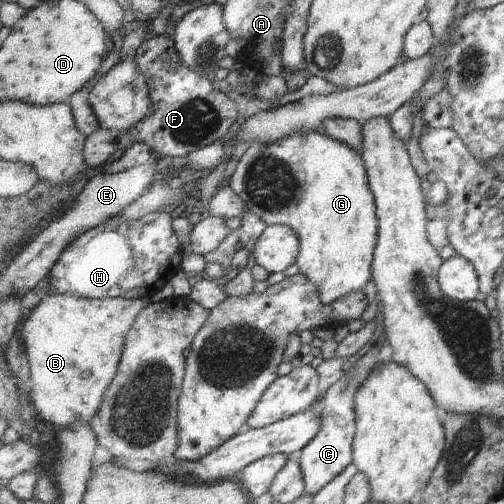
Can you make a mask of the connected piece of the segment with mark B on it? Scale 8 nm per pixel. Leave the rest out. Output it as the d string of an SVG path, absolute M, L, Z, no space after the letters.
M50 291L29 311L23 311L18 338L21 354L29 363L33 379L30 398L41 418L60 427L72 425L73 422L79 421L79 418L91 424L94 414L102 407L105 391L114 379L115 372L118 372L128 330L132 329L138 314L145 306L149 306L148 299L88 299L74 294Z

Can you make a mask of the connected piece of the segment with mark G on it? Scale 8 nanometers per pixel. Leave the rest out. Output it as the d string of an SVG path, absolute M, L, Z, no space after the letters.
M319 130L294 132L285 135L271 145L255 141L248 146L241 159L236 162L234 173L227 180L228 185L247 203L250 212L257 215L263 222L269 224L283 224L290 226L298 234L301 241L300 256L298 258L299 272L308 276L320 290L322 301L333 304L351 291L362 291L367 282L372 279L372 264L380 236L380 220L377 216L376 196L373 194L364 158L352 146L333 138L331 135L321 134Z

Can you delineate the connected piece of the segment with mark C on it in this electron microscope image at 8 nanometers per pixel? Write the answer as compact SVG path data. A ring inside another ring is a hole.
M389 342L382 346L367 346L357 354L357 360L351 368L333 383L321 396L325 405L321 411L321 432L299 454L302 473L306 484L306 493L310 495L321 492L332 480L339 477L349 464L353 464L354 444L358 429L356 421L355 397L360 386L364 384L373 369L387 361L393 361L394 350Z

